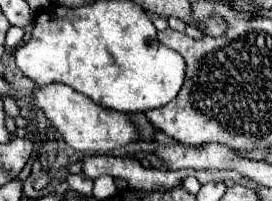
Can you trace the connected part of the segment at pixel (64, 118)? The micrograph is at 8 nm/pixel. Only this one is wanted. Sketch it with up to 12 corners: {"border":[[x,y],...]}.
{"border":[[65,83],[31,101],[75,151],[107,153],[137,139],[125,113]]}

